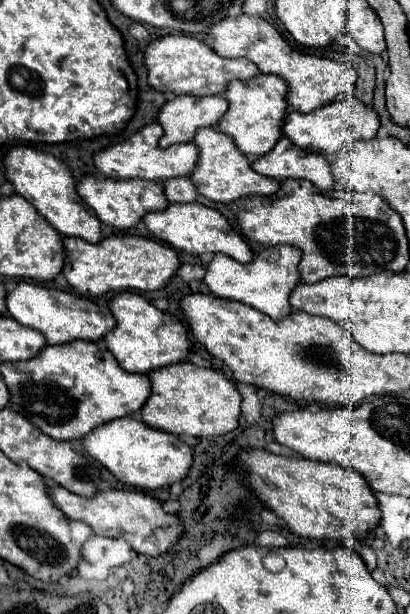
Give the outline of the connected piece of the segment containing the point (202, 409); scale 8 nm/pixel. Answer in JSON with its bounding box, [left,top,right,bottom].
[141,360,241,436]

